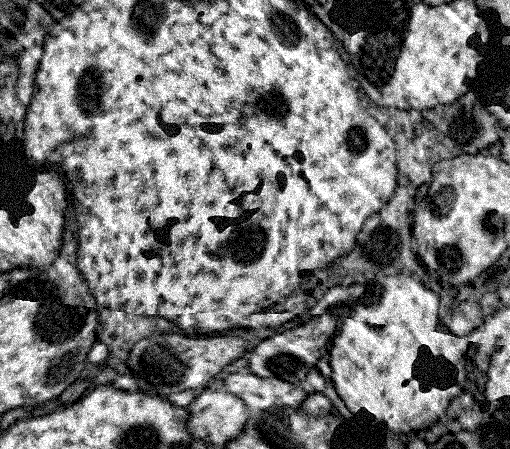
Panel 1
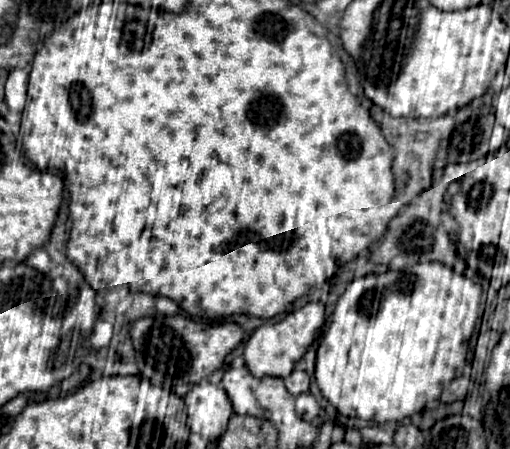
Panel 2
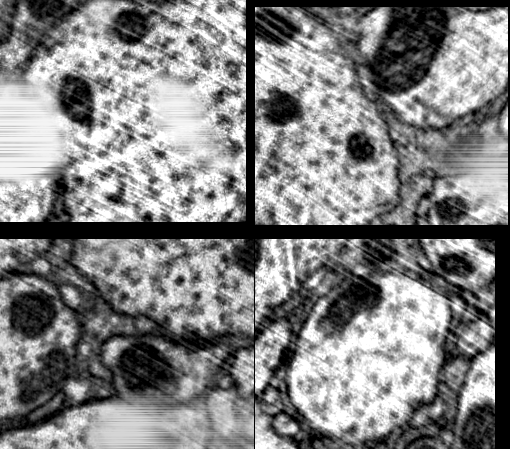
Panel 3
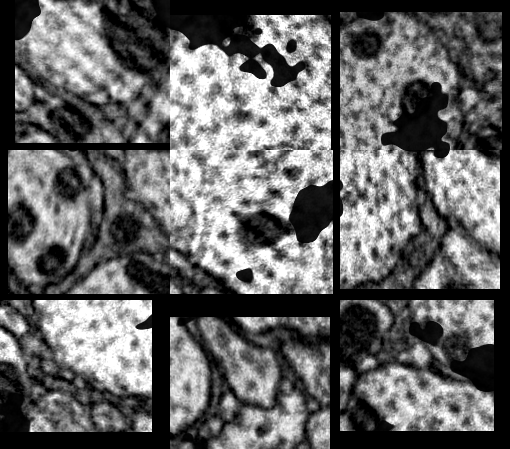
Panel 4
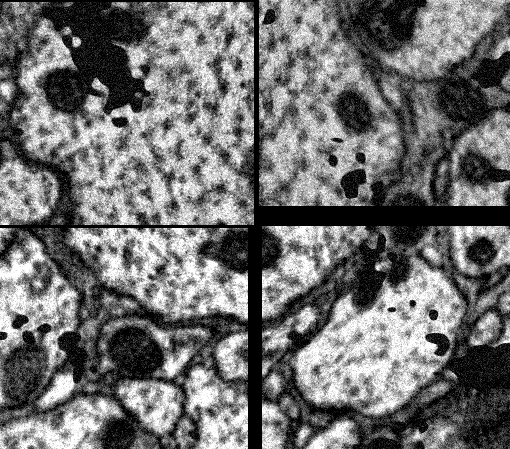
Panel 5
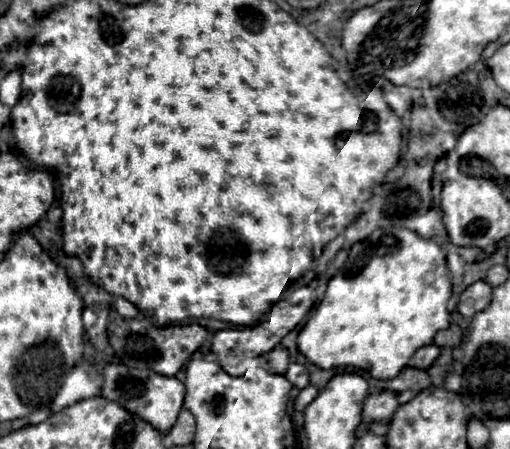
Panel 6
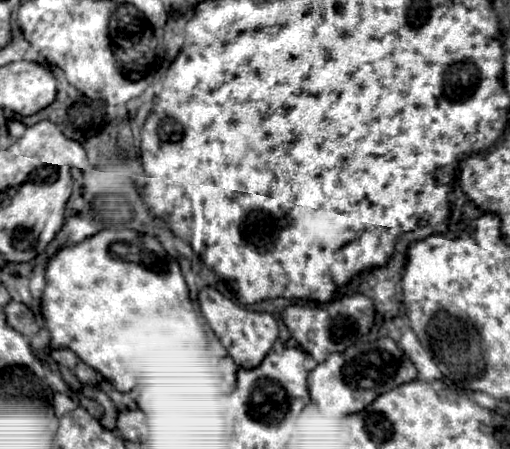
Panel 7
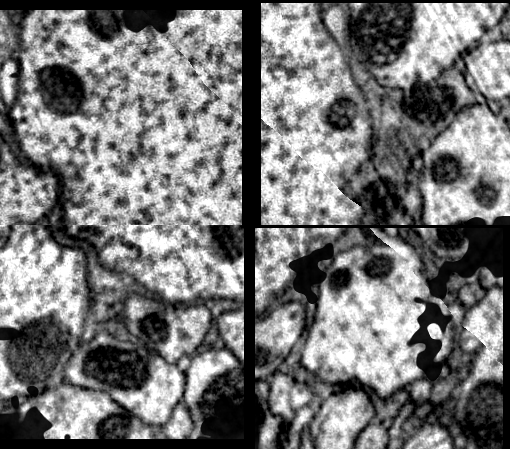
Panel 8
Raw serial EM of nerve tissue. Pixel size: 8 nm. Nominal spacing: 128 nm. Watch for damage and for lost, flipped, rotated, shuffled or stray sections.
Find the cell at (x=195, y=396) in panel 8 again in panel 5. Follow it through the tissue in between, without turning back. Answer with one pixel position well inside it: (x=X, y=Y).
(x=235, y=437)

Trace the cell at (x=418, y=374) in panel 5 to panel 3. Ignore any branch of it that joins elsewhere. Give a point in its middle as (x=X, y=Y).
(x=373, y=350)

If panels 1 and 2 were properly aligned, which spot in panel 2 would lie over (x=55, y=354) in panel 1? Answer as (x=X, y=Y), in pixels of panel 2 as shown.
(x=56, y=336)

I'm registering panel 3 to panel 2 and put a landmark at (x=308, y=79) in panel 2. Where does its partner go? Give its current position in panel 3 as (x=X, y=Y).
(x=323, y=84)

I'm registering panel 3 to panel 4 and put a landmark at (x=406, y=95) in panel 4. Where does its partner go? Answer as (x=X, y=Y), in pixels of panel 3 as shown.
(x=79, y=88)

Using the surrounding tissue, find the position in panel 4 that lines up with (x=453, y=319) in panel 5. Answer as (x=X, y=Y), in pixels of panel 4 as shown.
(x=47, y=311)

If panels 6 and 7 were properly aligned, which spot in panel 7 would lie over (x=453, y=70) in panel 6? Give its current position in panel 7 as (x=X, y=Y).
(x=84, y=94)

